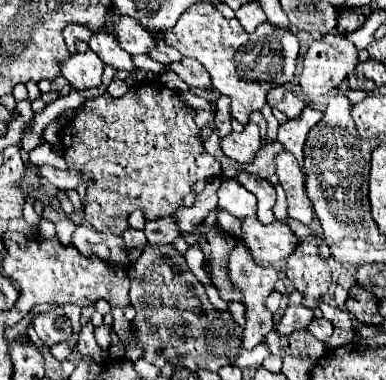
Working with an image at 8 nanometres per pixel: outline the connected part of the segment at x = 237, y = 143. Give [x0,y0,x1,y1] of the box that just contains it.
[221,124,261,164]

